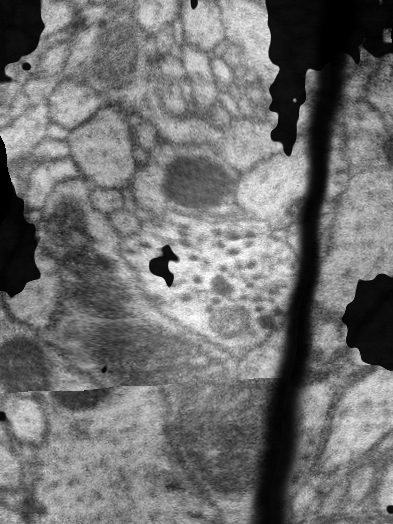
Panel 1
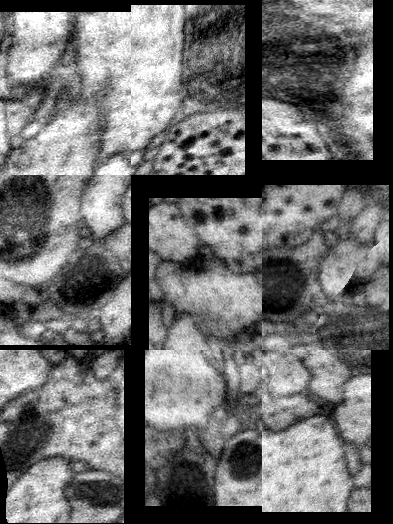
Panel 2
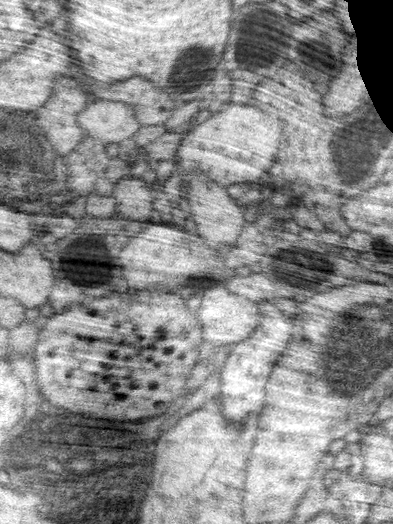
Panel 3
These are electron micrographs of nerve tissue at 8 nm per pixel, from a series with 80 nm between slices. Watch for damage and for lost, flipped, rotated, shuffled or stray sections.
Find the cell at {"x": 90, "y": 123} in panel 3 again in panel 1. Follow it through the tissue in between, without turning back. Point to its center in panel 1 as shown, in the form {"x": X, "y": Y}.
{"x": 202, "y": 24}

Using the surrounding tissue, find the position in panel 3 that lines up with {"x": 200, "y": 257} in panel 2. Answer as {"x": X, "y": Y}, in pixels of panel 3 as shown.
{"x": 194, "y": 289}

